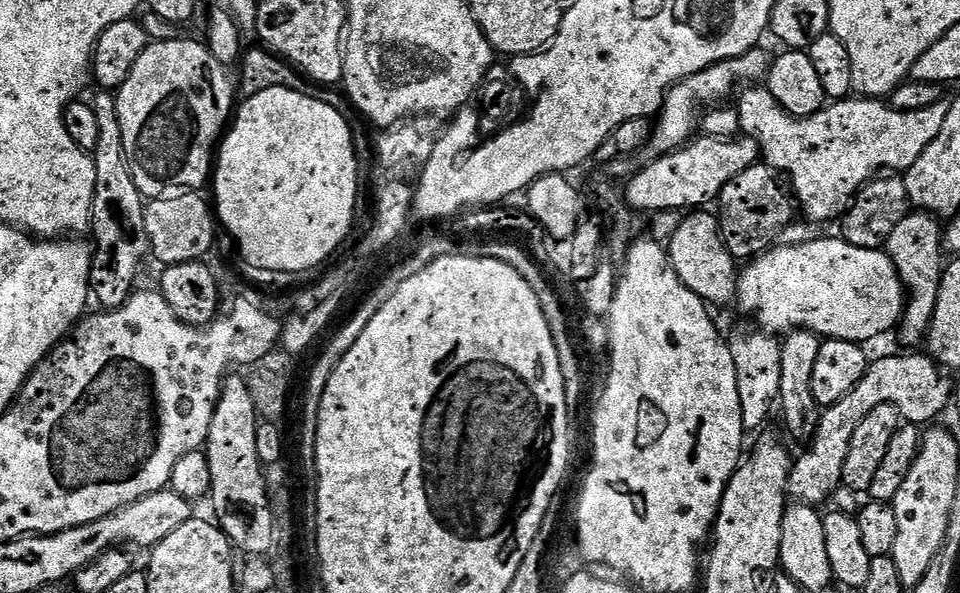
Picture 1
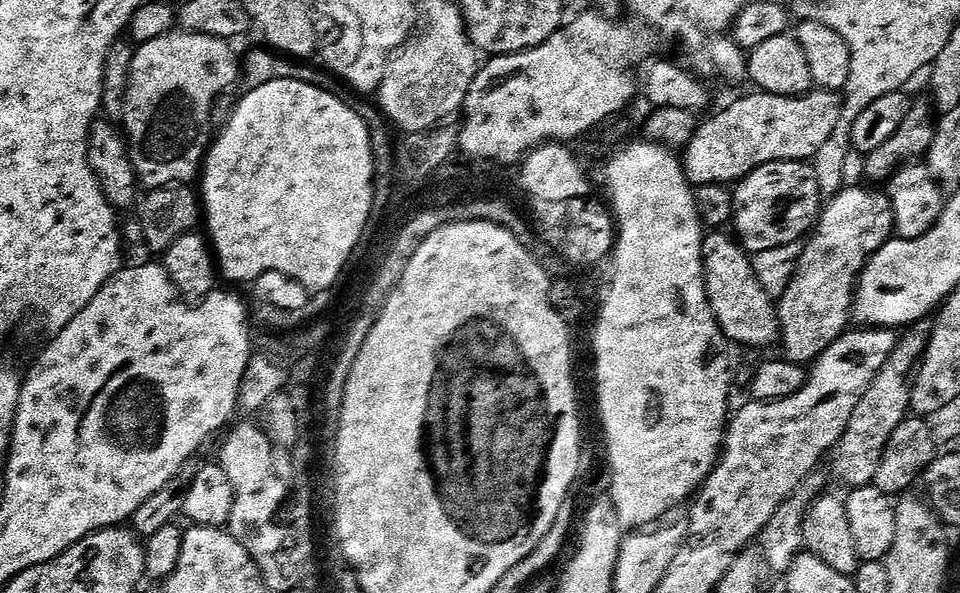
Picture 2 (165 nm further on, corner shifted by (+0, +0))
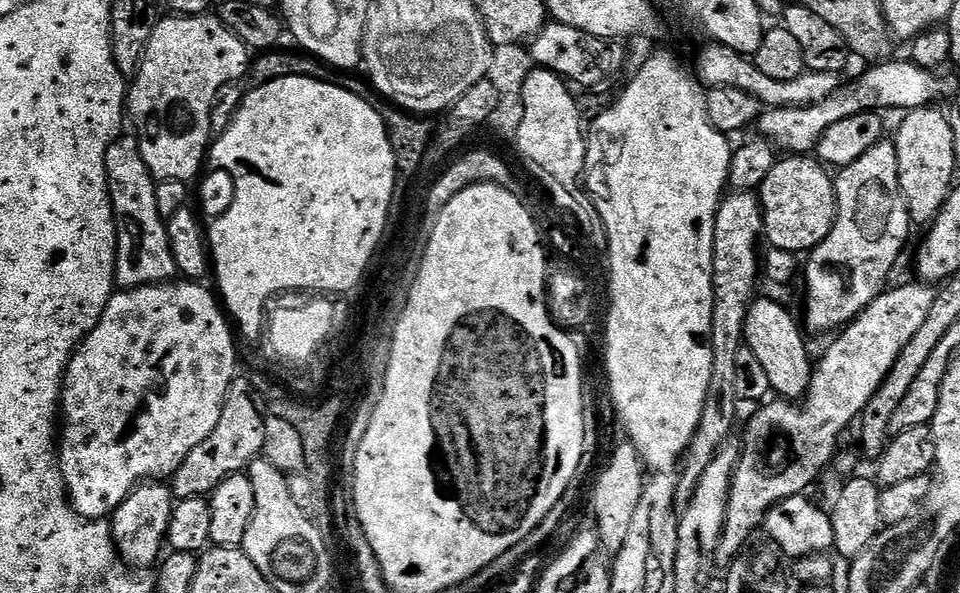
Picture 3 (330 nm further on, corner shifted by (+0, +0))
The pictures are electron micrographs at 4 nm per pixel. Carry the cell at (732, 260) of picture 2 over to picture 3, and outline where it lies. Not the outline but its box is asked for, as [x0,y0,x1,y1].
[744,300,814,402]

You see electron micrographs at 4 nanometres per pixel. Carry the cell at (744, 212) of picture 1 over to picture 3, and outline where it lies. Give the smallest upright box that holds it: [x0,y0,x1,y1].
[758,154,836,254]

